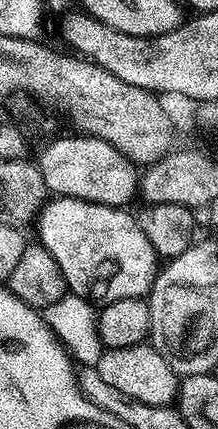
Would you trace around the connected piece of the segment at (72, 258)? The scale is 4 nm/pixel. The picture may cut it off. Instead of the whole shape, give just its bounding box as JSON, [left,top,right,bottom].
[36,197,160,303]

